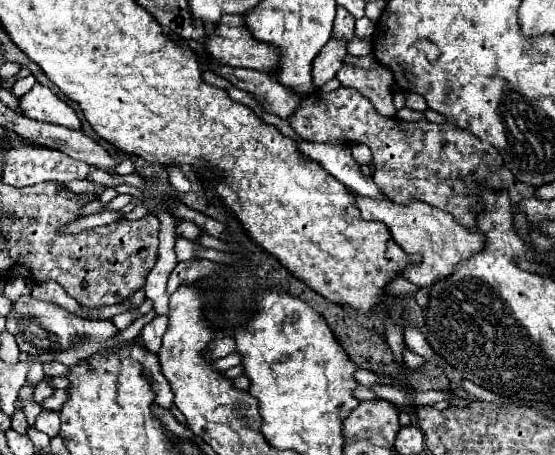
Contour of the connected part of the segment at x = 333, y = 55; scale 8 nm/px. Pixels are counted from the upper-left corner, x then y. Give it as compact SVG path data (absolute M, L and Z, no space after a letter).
M331 38L313 62L313 84L321 88L325 82L335 78L337 70L343 66L345 56L347 56L347 42L343 42L343 38Z

